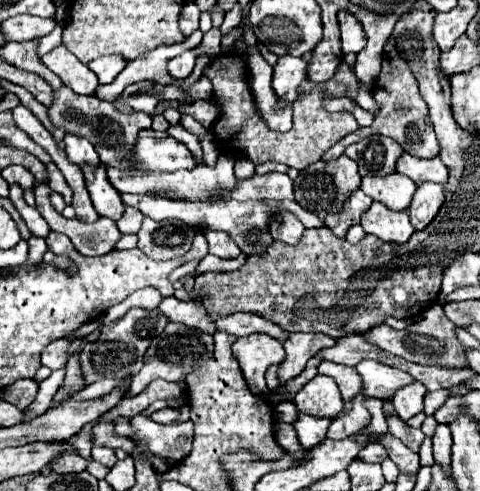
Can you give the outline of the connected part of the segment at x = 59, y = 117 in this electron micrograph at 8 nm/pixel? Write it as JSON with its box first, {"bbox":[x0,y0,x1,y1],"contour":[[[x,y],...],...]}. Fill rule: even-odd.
{"bbox":[47,84,149,170],"contour":[[[65,84],[53,90],[53,104],[47,108],[47,114],[49,114],[49,120],[57,128],[63,128],[67,134],[75,134],[75,136],[81,136],[81,138],[87,138],[89,142],[93,142],[93,146],[105,166],[117,166],[121,170],[129,170],[129,166],[125,164],[125,156],[129,154],[129,150],[137,138],[137,132],[141,128],[149,128],[147,114],[141,114],[141,112],[121,114],[121,112],[117,112],[115,104],[95,102],[93,96],[75,94]]]}

